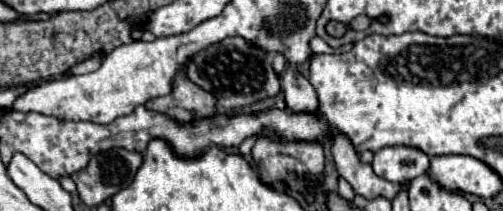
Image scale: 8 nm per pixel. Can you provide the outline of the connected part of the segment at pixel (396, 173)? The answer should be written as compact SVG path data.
M387 146L375 152L371 166L389 182L409 182L429 170L429 156L411 146Z

